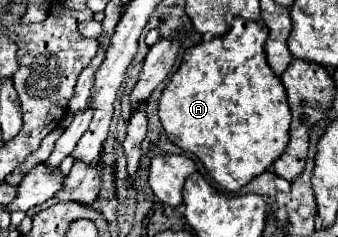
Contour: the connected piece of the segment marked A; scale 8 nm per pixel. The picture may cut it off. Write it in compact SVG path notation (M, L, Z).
M235 18L227 34L201 42L185 52L179 70L159 98L159 120L167 138L181 150L195 154L205 164L211 178L227 192L237 192L273 166L289 142L291 112L287 92L281 78L273 76L273 70L265 60L267 34L265 24Z

